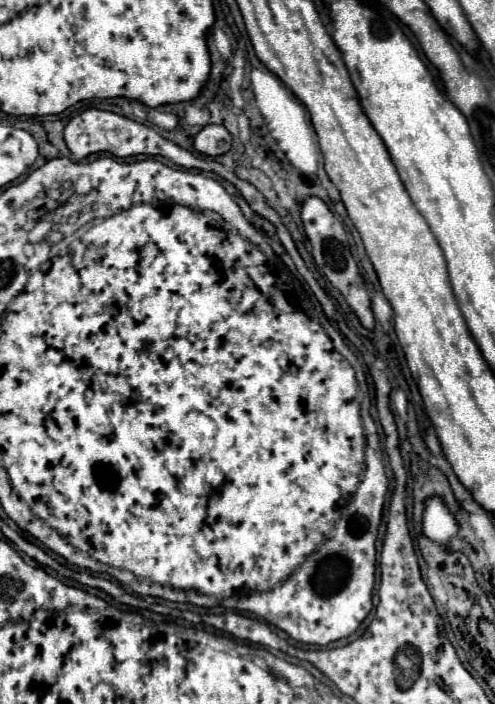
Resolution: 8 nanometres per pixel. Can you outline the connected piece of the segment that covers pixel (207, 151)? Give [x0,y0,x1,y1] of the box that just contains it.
[194,125,232,157]

